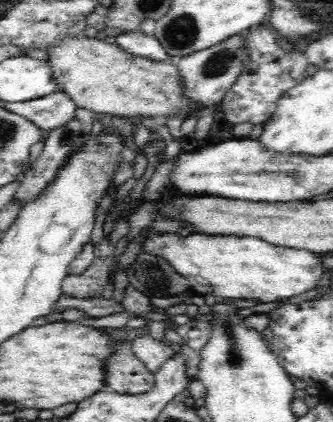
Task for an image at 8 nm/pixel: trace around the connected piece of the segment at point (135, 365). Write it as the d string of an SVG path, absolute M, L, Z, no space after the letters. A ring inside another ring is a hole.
M117 340L117 355L107 361L107 388L119 393L141 395L155 387L156 380L131 351L128 341Z

